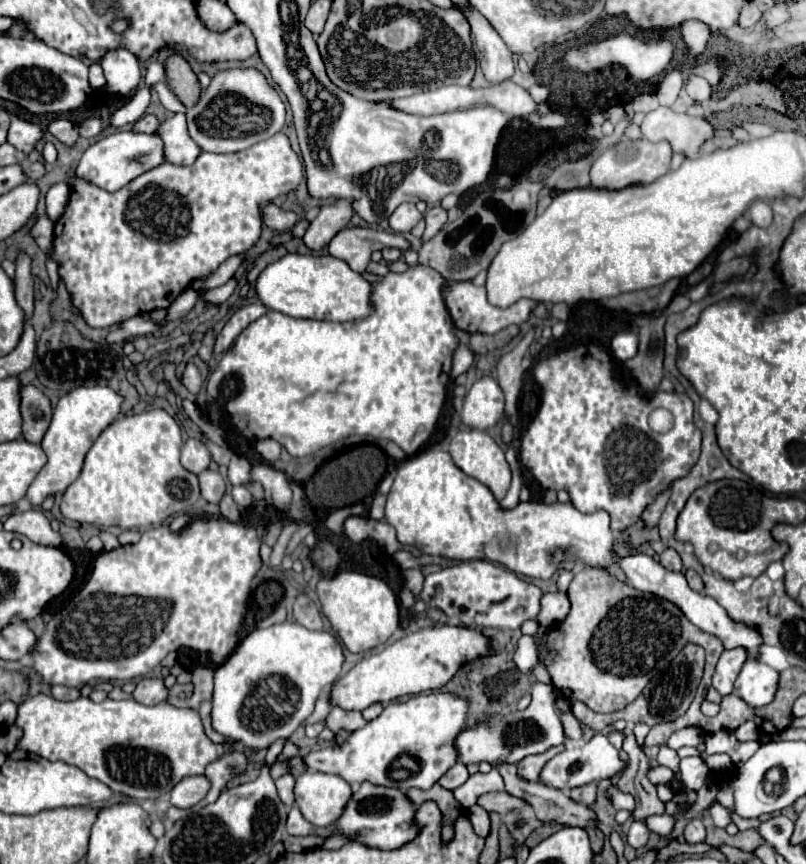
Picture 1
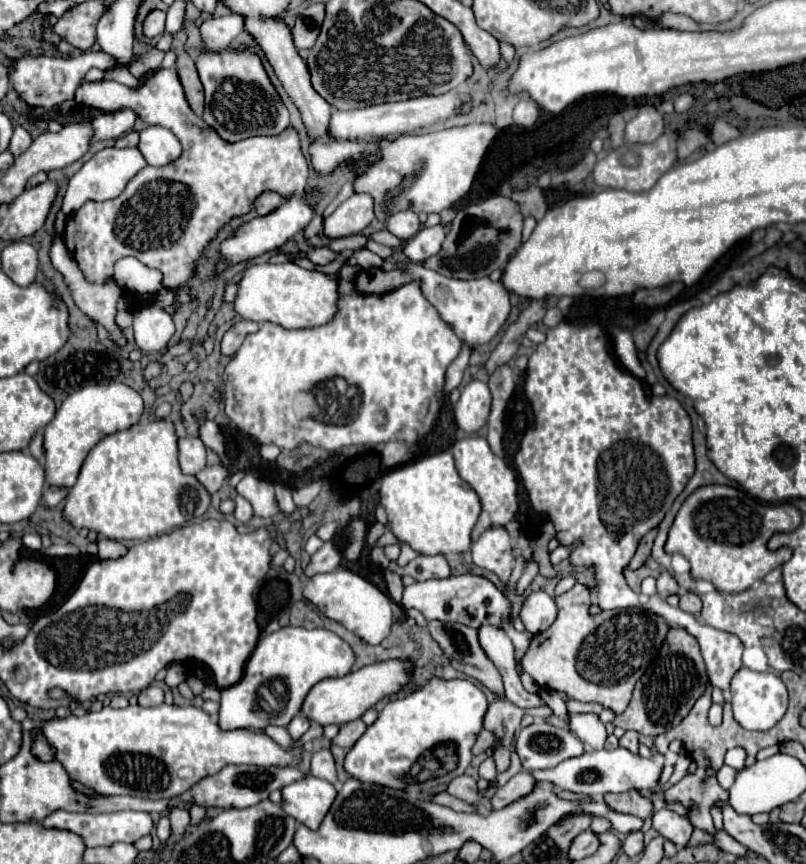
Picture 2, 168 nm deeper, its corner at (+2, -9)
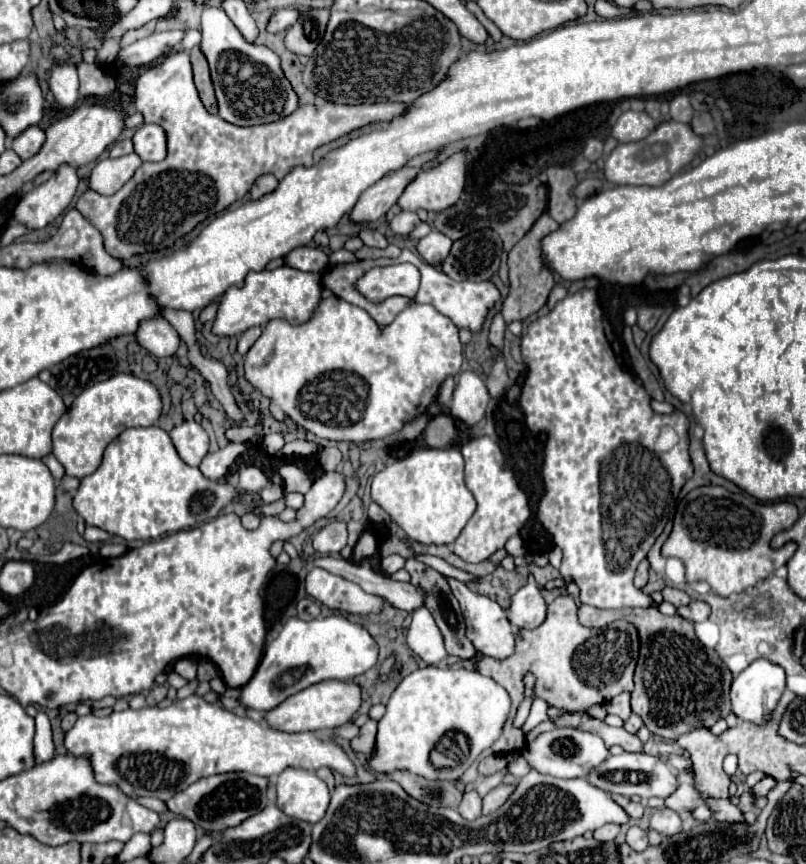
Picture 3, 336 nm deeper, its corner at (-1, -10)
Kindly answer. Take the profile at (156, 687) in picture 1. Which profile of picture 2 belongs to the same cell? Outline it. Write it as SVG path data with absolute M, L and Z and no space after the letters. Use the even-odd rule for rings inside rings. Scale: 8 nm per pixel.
M148 686L138 694L140 706L158 706L164 702L164 690L160 686Z

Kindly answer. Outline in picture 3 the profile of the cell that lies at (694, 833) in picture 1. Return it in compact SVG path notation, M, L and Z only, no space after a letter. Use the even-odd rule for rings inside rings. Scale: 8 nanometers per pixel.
M657 809L651 817L651 829L663 833L663 835L675 835L681 831L681 817L671 809Z

